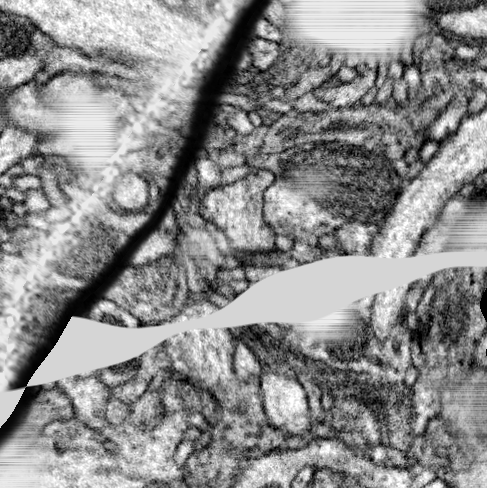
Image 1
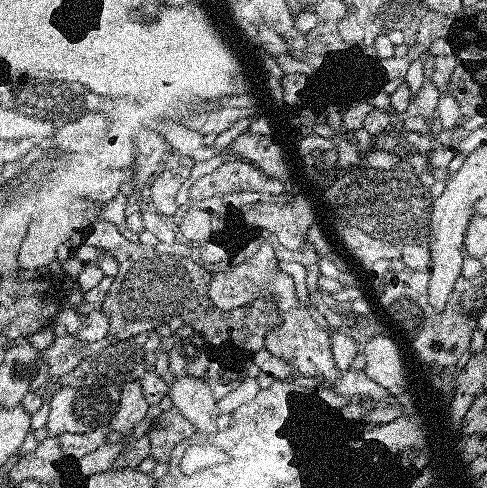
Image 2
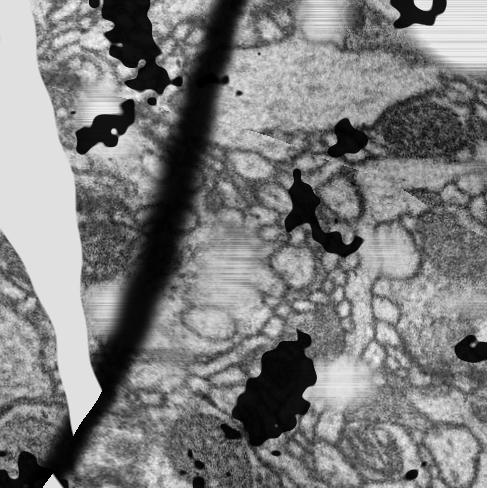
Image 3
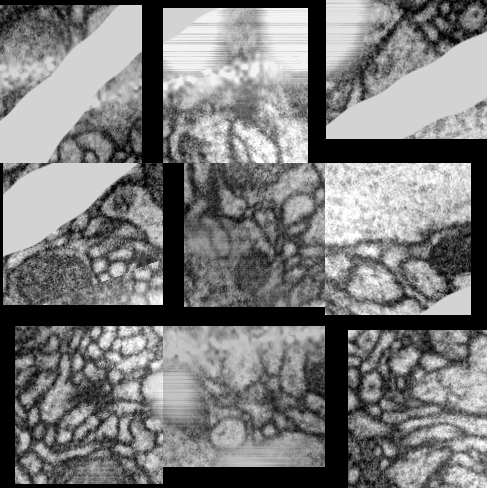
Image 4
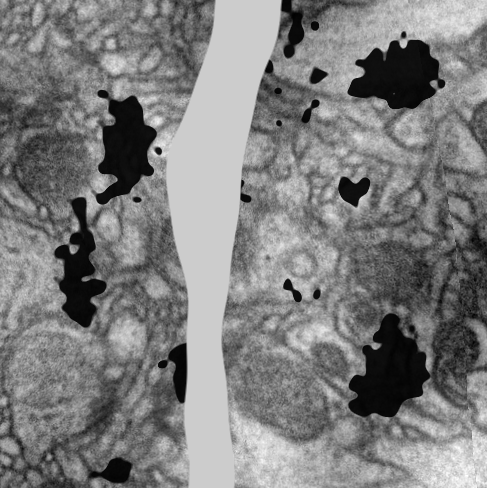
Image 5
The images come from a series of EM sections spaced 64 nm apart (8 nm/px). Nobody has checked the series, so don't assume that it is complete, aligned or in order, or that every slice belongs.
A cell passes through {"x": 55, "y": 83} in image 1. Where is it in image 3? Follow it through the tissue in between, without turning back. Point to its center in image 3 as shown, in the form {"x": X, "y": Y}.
{"x": 339, "y": 196}

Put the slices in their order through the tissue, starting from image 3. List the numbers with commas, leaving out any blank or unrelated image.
3, 5, 4, 2, 1

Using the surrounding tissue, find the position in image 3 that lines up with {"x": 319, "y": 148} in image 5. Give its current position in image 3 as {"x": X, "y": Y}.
{"x": 241, "y": 206}

